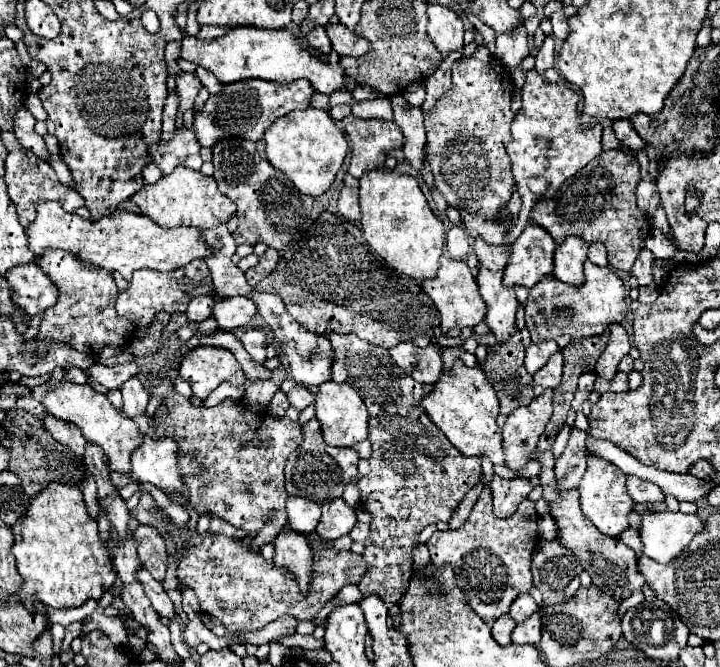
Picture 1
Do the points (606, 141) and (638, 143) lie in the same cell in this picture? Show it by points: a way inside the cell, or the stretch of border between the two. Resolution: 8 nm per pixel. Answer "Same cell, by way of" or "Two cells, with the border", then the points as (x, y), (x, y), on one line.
Two cells, with the border (611, 123), (615, 135), (617, 136), (617, 139), (622, 144)

